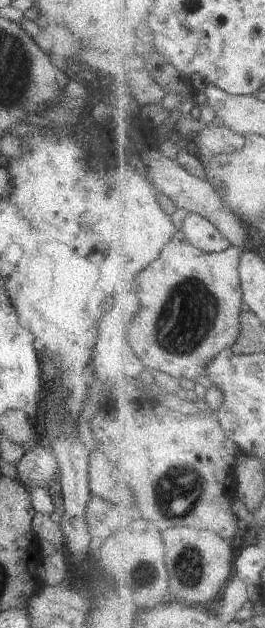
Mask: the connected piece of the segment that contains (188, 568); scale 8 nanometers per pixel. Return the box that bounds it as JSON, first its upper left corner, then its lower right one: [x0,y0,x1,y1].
[163,529,237,604]

